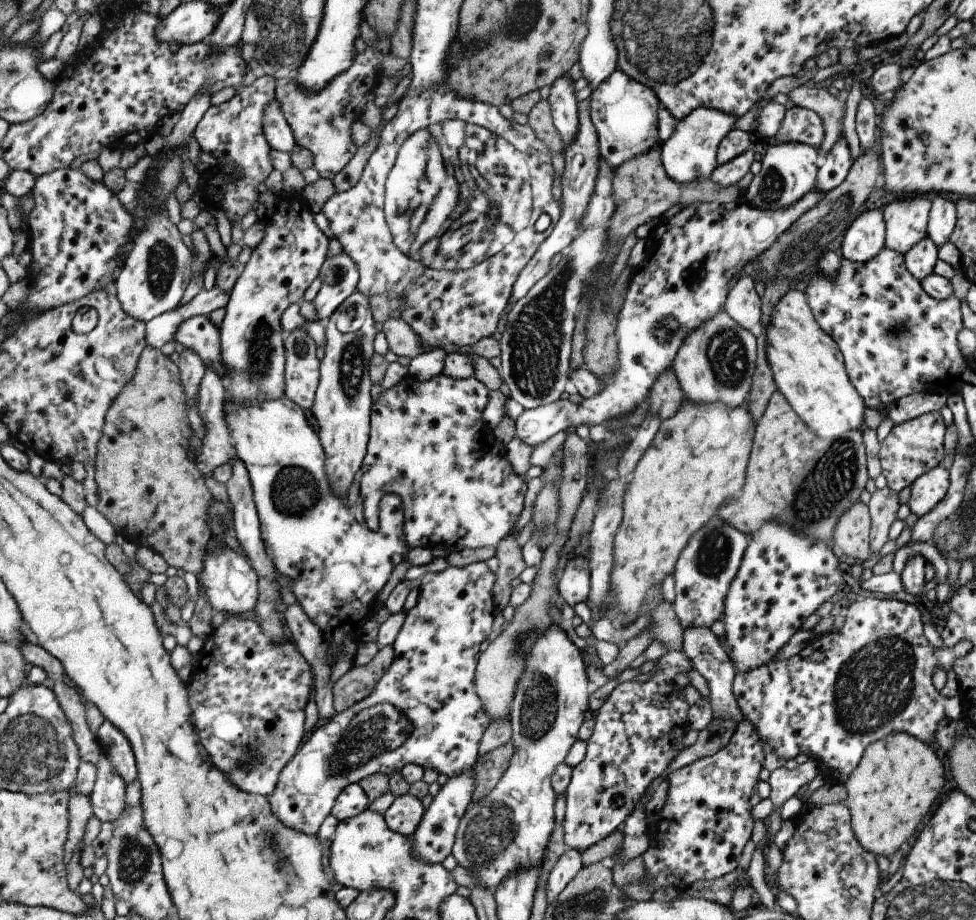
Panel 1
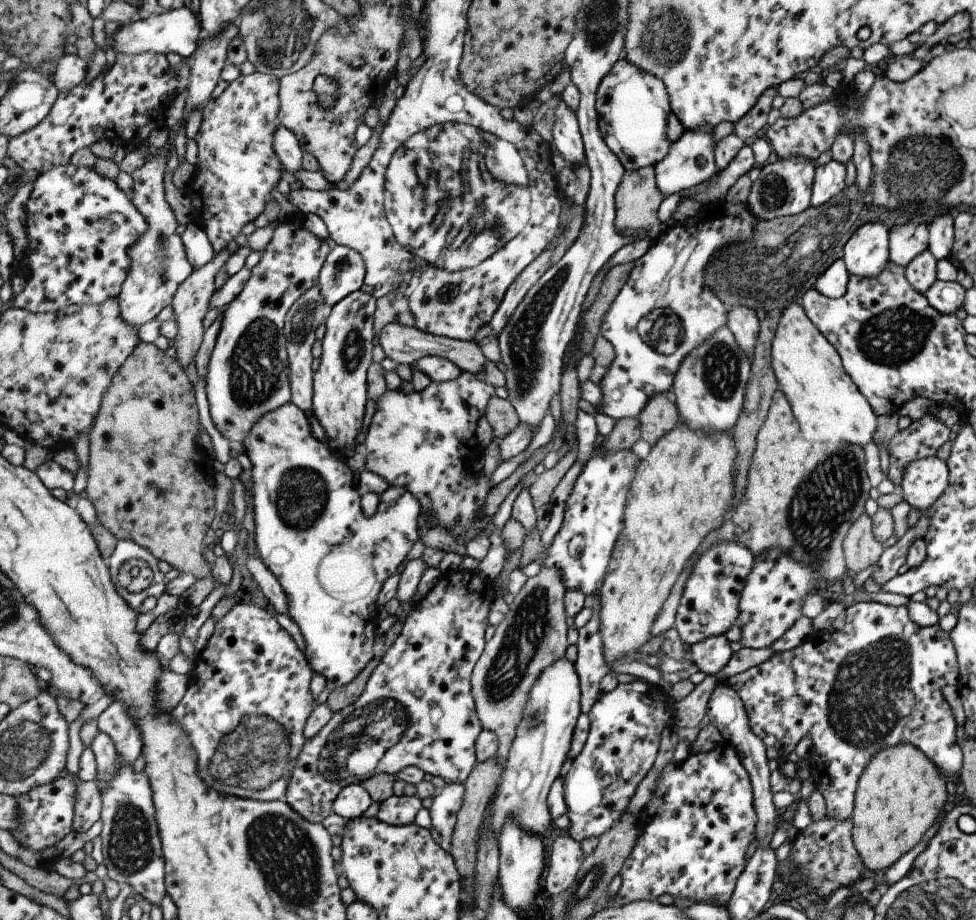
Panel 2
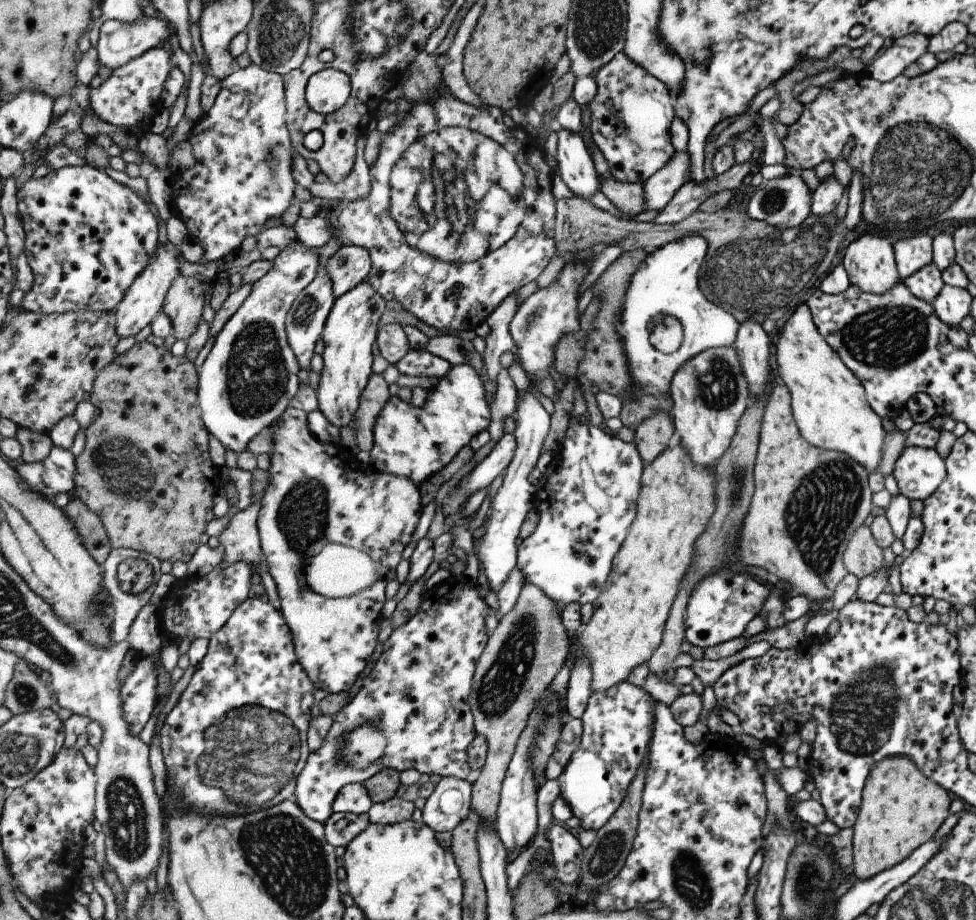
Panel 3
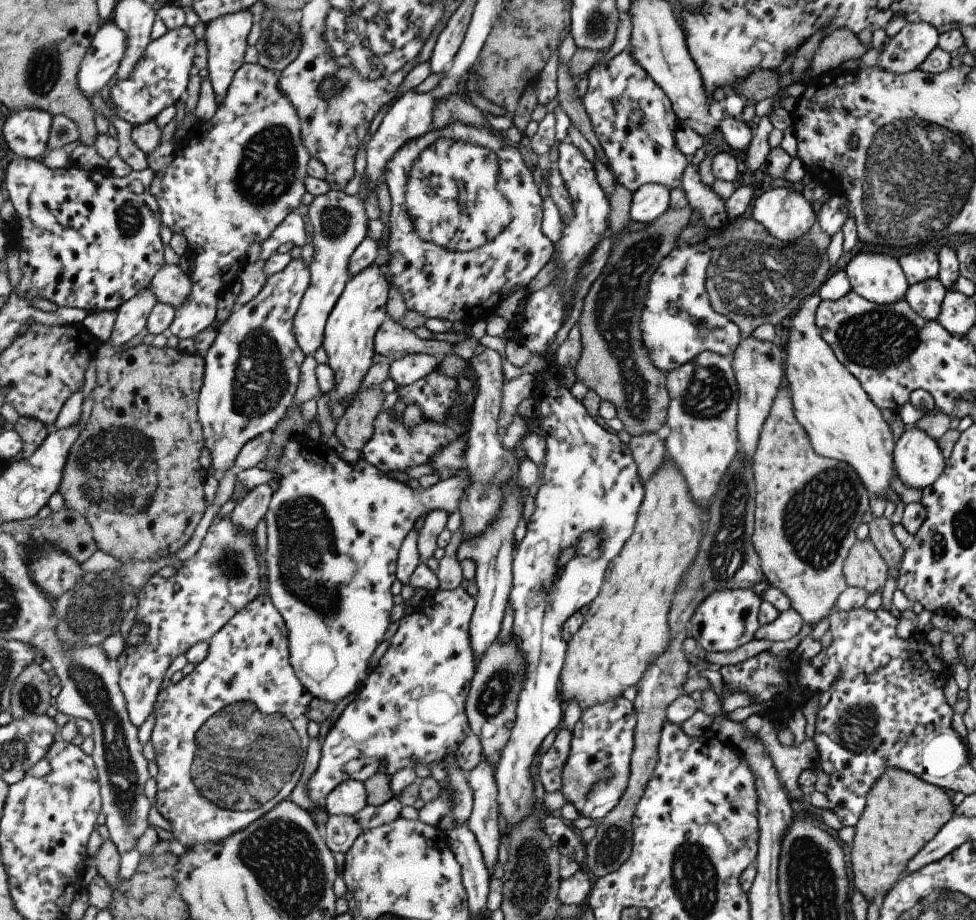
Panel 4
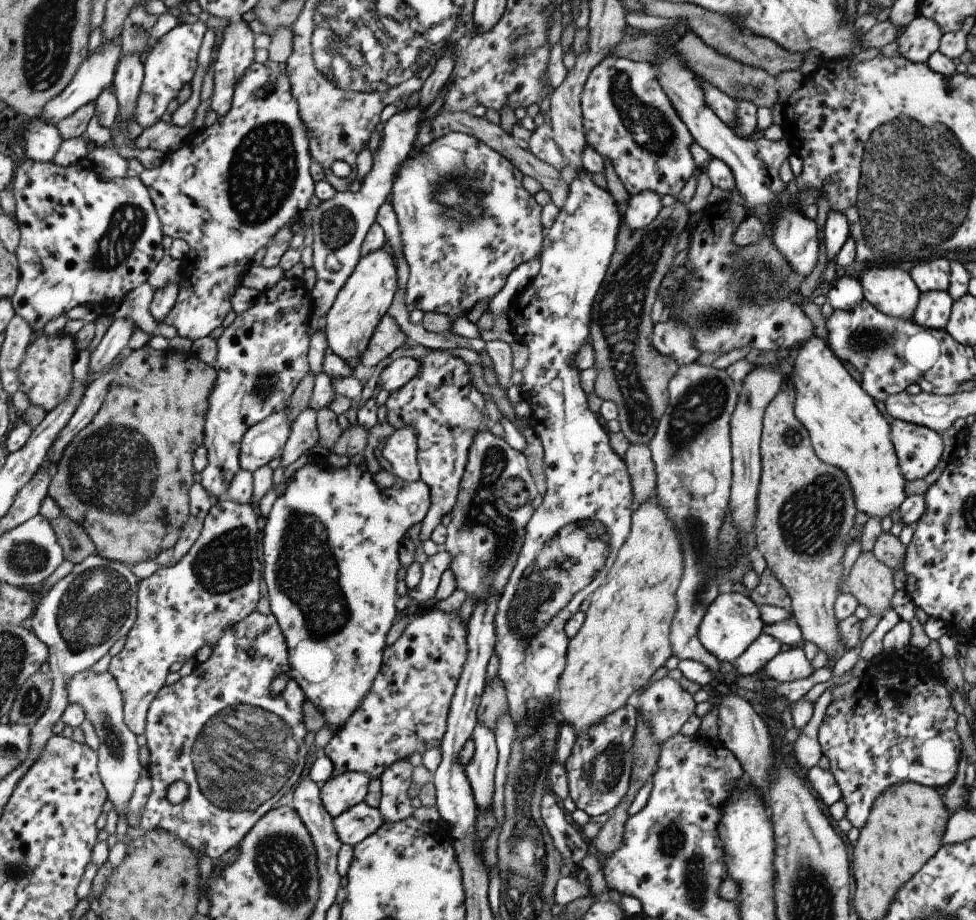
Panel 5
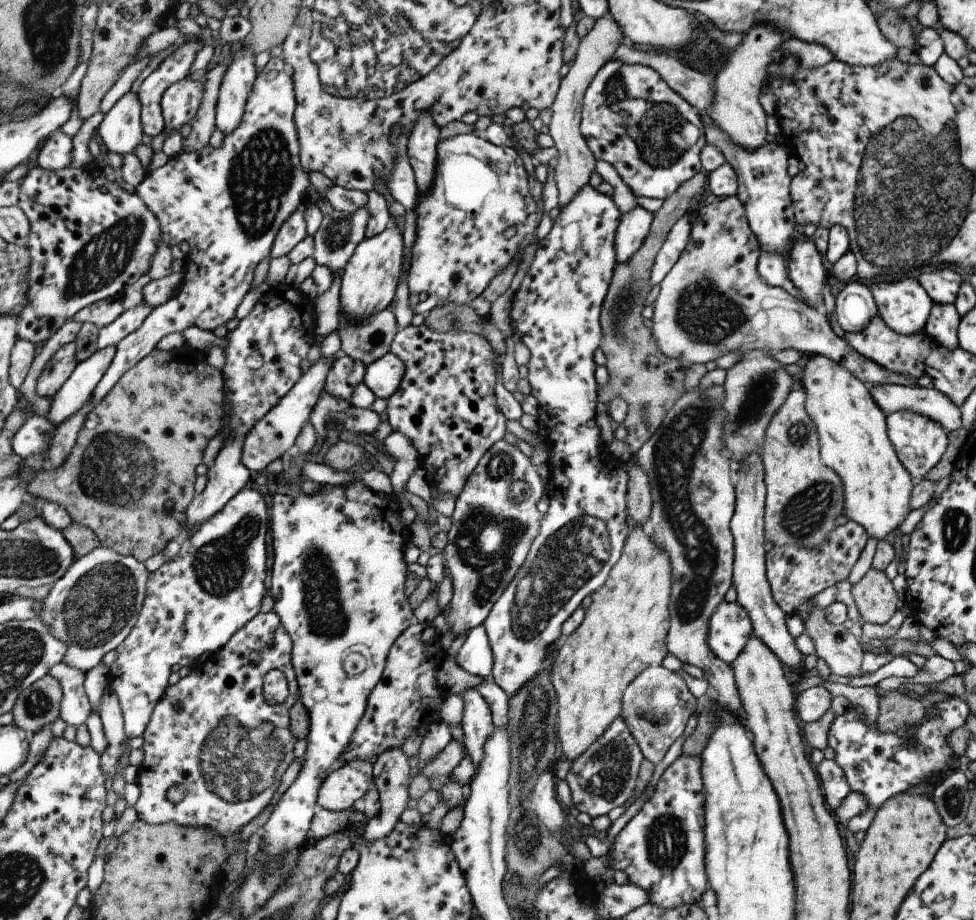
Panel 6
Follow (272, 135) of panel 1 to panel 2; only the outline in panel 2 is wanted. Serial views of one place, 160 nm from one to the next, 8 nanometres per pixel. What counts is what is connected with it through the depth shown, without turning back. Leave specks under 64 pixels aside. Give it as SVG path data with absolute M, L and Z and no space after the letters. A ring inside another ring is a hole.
M281 124L275 133L274 145L278 157L282 159L282 164L285 166L285 171L288 171L291 176L293 174L296 176L296 172L303 169L305 150L295 132Z

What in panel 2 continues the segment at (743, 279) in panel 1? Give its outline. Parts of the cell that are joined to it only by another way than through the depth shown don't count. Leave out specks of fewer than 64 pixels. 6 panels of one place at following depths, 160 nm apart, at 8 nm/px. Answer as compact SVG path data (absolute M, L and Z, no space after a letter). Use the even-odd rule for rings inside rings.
M745 305L732 306L726 311L726 325L739 348L751 358L760 329L758 315Z

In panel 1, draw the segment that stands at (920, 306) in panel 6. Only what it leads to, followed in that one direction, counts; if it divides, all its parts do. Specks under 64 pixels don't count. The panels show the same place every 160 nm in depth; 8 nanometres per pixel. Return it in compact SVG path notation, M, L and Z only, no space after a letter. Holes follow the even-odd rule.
M871 209L858 214L845 229L841 254L853 262L865 262L884 247L882 210Z

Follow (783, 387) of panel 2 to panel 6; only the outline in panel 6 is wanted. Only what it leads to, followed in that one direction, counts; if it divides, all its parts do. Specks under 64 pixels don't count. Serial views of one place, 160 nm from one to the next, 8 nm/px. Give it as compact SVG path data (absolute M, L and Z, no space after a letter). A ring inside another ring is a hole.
M822 355L808 356L803 367L801 388L805 394L805 412L811 416L819 442L819 458L840 480L843 488L843 508L841 512L848 521L862 526L868 538L876 542L885 540L885 536L905 520L911 511L911 490L915 481L897 459L893 446L886 434L886 416L871 399L867 388L844 370L837 362Z

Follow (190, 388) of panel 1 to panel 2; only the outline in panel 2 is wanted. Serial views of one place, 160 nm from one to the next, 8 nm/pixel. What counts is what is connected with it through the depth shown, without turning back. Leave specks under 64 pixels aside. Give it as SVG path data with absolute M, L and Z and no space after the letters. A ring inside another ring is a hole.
M229 248L223 249L216 254L214 259L211 259L205 266L195 269L194 273L178 288L176 292L172 308L175 314L175 320L179 323L180 329L177 338L174 342L177 360L186 368L191 362L195 362L196 356L202 347L204 334L207 329L207 324L203 322L210 308L211 297L215 294L217 286L215 286L215 276L221 268L225 267L229 256L231 256Z

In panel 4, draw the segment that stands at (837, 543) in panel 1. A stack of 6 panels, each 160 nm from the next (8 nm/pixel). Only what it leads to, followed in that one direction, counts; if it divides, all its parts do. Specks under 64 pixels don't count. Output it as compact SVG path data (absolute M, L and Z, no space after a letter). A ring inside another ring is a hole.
M867 539L855 541L843 561L842 573L847 587L864 588L871 594L883 587L888 566L873 543Z

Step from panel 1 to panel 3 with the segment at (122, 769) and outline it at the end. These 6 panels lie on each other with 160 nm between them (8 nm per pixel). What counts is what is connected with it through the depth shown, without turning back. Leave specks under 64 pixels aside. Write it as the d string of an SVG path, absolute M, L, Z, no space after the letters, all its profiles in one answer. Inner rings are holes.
M141 656L133 674L122 686L125 718L135 735L145 730L157 704L157 667L161 667L161 664Z

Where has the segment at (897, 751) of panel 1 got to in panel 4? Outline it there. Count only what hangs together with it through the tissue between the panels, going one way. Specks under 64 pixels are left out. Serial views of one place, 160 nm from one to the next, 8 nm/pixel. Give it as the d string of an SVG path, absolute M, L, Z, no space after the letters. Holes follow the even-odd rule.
M885 769L867 791L866 801L854 826L849 858L853 884L868 904L879 892L886 893L901 878L906 864L952 817L954 806L941 787L899 769Z

